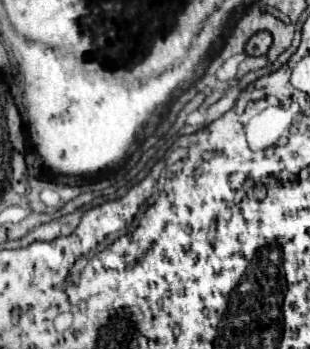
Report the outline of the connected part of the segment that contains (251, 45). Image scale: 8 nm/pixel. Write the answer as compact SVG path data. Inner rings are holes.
M261 31L261 33L255 33L247 45L245 45L245 53L247 55L265 55L267 49L271 45L271 35L267 31Z

